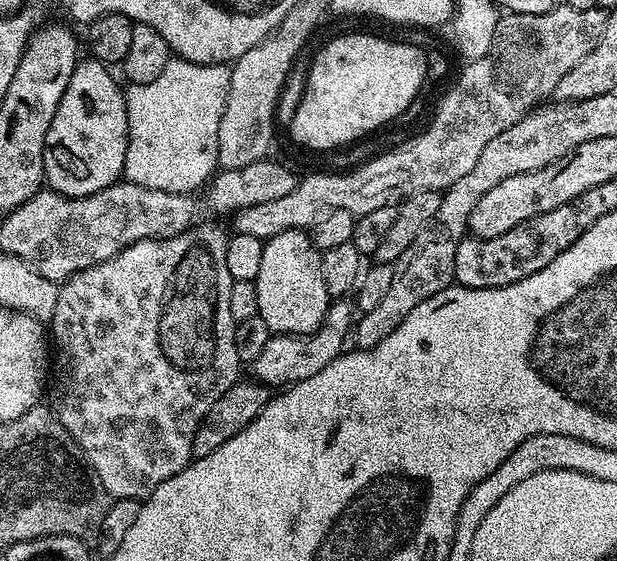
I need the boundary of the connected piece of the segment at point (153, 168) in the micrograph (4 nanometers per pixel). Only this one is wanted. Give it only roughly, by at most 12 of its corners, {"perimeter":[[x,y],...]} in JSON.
{"perimeter":[[168,61],[125,91],[126,182],[217,171],[230,66]]}

